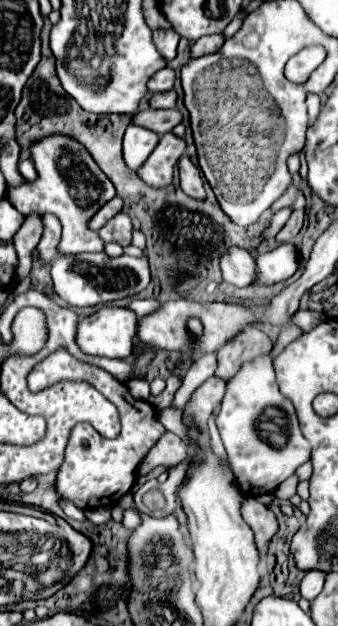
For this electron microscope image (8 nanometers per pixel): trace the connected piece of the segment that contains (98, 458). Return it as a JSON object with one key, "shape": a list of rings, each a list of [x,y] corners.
{"shape":[[[57,350],[53,356],[39,362],[30,372],[27,381],[33,392],[41,391],[61,380],[85,380],[93,384],[107,400],[111,400],[121,412],[121,432],[115,440],[103,438],[93,426],[77,424],[71,430],[69,444],[65,450],[65,464],[59,468],[55,478],[55,490],[61,498],[73,502],[77,508],[95,508],[95,506],[115,506],[121,496],[125,496],[135,484],[135,472],[139,462],[147,456],[149,448],[167,432],[165,426],[157,420],[157,412],[149,402],[135,400],[127,386],[109,376],[97,366],[83,364],[75,360],[65,350]]]}

